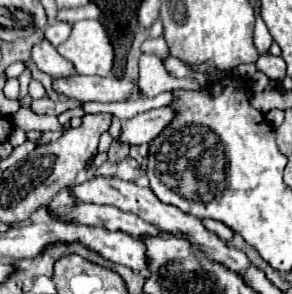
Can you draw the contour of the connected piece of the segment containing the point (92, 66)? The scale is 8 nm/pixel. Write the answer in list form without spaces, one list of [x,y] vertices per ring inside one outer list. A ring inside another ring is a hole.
[[[80,20],[74,24],[70,38],[56,48],[64,58],[74,62],[78,74],[106,76],[114,64],[114,48],[106,28],[98,20]]]

